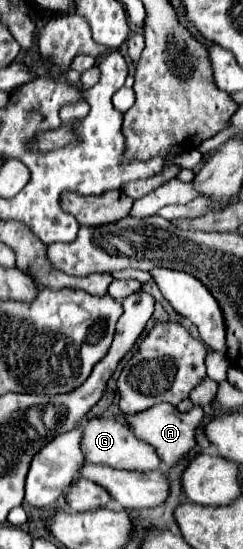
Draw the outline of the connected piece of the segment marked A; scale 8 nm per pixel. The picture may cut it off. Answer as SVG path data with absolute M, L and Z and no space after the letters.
M158 403L150 409L146 409L144 413L134 413L132 417L124 415L124 419L128 421L132 433L136 437L140 437L142 441L146 441L148 445L152 445L158 453L158 457L168 465L172 467L174 463L182 461L184 455L194 447L194 429L200 427L202 423L202 411L198 411L198 407L182 413L178 411L174 405L168 405L168 403Z

